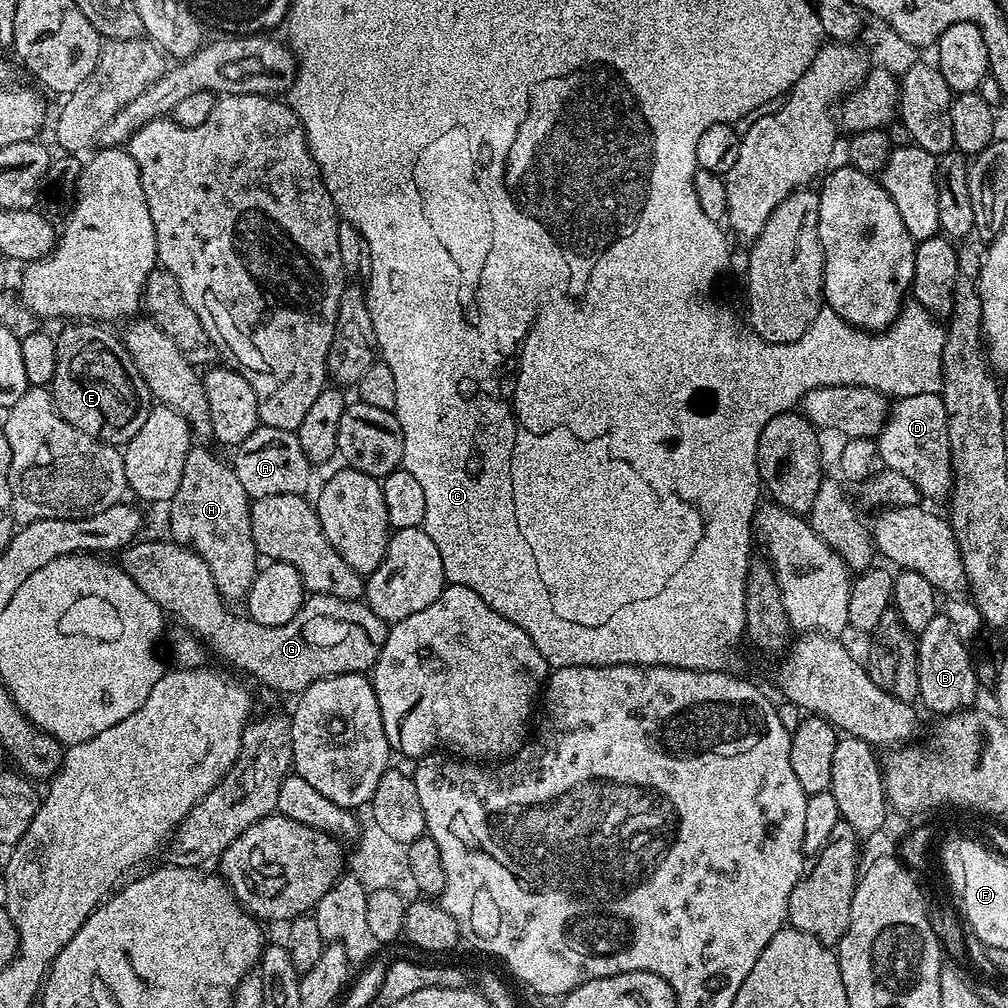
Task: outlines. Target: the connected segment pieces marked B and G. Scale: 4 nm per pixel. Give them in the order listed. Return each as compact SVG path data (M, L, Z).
M937 614L926 626L926 630L919 632L916 648L919 703L937 712L940 718L971 709L975 705L972 703L976 700L978 689L978 668L975 663L972 665L969 645L958 638L950 618Z
M141 539L139 542L133 542L131 544L129 544L127 548L123 549L123 551L121 551L119 553L118 563L119 563L120 569L122 569L123 572L128 572L130 574L130 578L134 578L134 582L138 582L138 590L142 590L142 594L146 594L148 597L150 597L150 599L153 602L155 602L156 604L159 604L160 607L164 609L165 613L167 613L167 615L169 617L171 617L171 619L172 619L172 616L173 616L174 619L181 620L181 622L184 623L184 624L181 624L181 625L183 625L183 627L185 629L191 630L193 633L195 633L195 635L197 637L199 637L199 639L201 641L203 641L203 643L205 645L207 645L207 647L210 649L210 652L211 652L210 647L212 647L212 652L213 652L214 655L224 656L225 662L228 663L228 664L233 664L233 666L236 667L238 671L245 672L245 674L248 675L248 676L257 676L257 678L260 679L261 682L264 683L266 687L273 688L273 690L276 691L276 692L292 692L291 694L299 694L299 693L303 692L305 688L309 688L314 682L318 682L324 676L337 676L338 674L350 674L351 672L362 672L362 673L365 673L365 674L371 673L372 668L376 664L376 659L378 658L378 654L382 650L382 646L384 645L384 643L386 642L386 638L388 637L389 625L387 623L385 623L385 621L379 620L379 618L376 617L375 614L373 614L373 612L368 609L367 603L361 602L359 599L357 599L357 600L343 600L342 598L330 597L330 596L326 596L326 595L309 595L307 597L307 599L305 599L304 605L298 610L298 614L294 614L294 618L290 618L290 622L282 622L282 626L262 626L258 622L254 622L253 620L248 619L247 615L240 614L240 616L235 616L234 613L228 612L227 606L224 605L224 604L227 604L226 600L225 600L225 597L220 595L220 591L218 590L218 586L214 582L214 574L212 573L212 568L211 568L211 566L209 566L209 564L207 562L207 559L205 559L205 557L201 556L200 553L193 552L191 547L185 546L183 543L180 543L180 542L173 542L171 539L168 539L169 541L168 540L144 540L143 541L143 540L144 539Z

